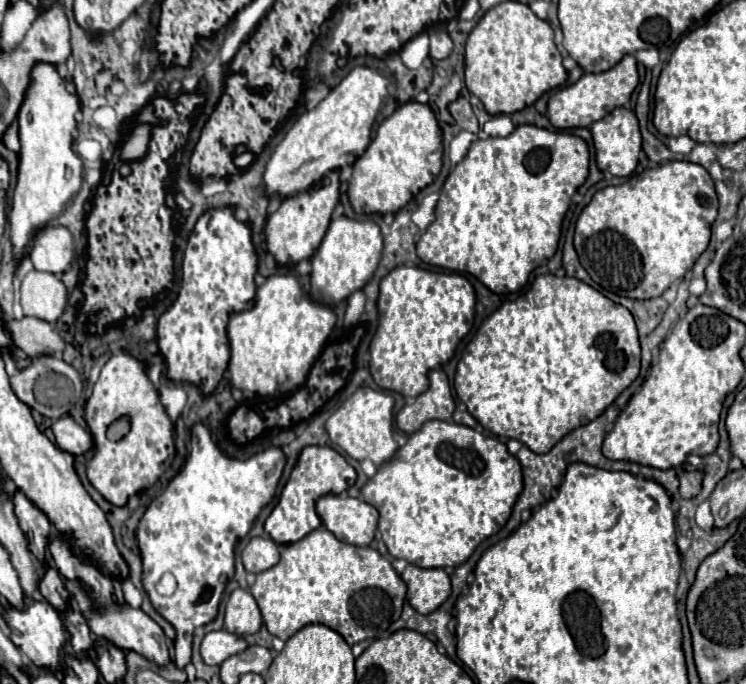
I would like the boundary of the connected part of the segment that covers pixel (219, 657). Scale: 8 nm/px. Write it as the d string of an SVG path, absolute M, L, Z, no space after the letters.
M220 629L220 631L210 631L204 637L204 641L200 645L200 655L206 665L220 665L228 657L242 653L246 647L248 647L248 643L244 641L244 637Z

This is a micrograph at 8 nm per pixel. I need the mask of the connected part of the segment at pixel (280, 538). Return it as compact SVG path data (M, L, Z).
M304 447L302 453L298 455L298 461L290 473L290 479L280 495L278 505L266 519L264 531L278 545L288 545L288 543L300 541L304 535L308 535L310 531L314 531L322 525L322 521L314 509L316 501L322 495L344 493L350 485L354 485L354 481L356 481L354 467L350 467L338 451L334 451L332 447Z

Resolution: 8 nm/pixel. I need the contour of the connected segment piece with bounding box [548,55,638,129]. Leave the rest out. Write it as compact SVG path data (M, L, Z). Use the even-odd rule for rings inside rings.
M626 55L618 65L604 73L584 73L574 85L558 89L548 101L548 119L556 129L590 127L594 121L602 119L612 109L626 105L636 85L638 85L636 59L634 55Z

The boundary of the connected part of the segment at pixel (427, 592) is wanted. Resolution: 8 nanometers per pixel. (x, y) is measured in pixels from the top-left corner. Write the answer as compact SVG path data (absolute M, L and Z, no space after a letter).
M408 565L400 577L408 587L408 603L422 615L438 609L450 595L450 577L444 569L420 569Z

